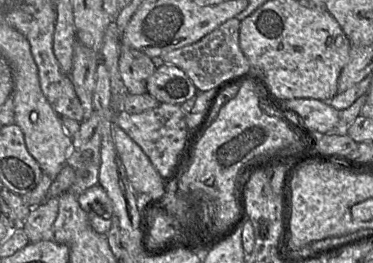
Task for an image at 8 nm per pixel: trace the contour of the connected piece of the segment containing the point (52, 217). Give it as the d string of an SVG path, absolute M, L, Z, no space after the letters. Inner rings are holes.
M51 198L32 208L26 220L20 222L30 243L54 239L53 225L58 216L58 210L58 198Z

